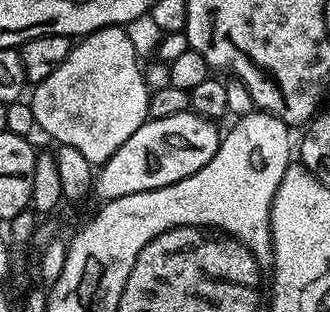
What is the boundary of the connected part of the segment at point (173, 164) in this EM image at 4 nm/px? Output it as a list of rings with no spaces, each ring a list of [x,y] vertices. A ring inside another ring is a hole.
[[[194,111],[175,114],[167,118],[146,120],[145,124],[140,126],[107,162],[98,168],[99,173],[97,175],[96,172],[93,179],[93,193],[99,197],[98,200],[108,201],[131,193],[154,191],[186,179],[187,176],[198,172],[203,165],[207,165],[211,157],[218,151],[221,131],[220,129],[218,131],[217,127],[218,124],[214,120],[206,119]]]

